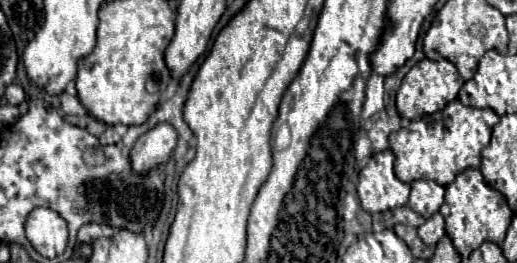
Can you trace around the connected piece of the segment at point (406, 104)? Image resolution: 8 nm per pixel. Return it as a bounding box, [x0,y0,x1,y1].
[397,60,463,120]

